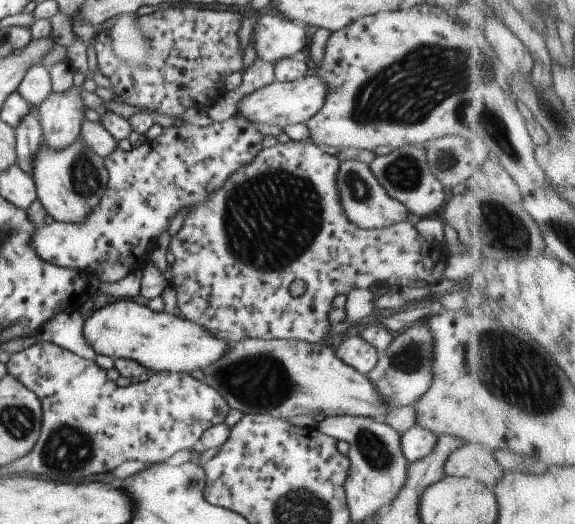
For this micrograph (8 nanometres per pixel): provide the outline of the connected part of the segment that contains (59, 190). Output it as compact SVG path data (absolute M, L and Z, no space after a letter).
M77 137L66 149L46 149L46 145L42 145L32 170L37 199L55 222L84 223L105 193L107 171L104 159L96 155L82 137Z

